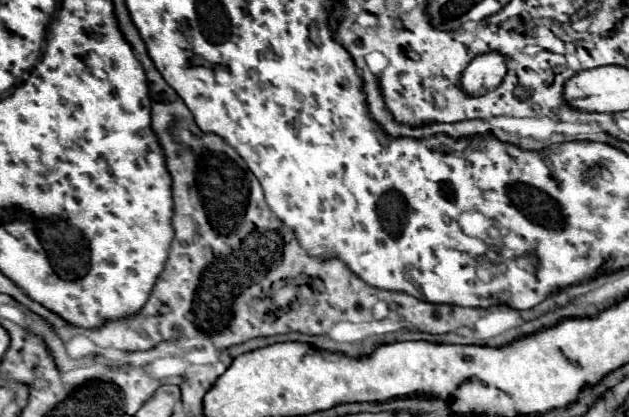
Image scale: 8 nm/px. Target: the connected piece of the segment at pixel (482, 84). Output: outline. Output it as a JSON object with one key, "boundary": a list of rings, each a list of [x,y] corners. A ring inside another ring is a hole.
{"boundary":[[[497,52],[477,56],[461,76],[461,88],[467,96],[483,96],[483,92],[491,92],[497,88],[507,72],[505,58]]]}

